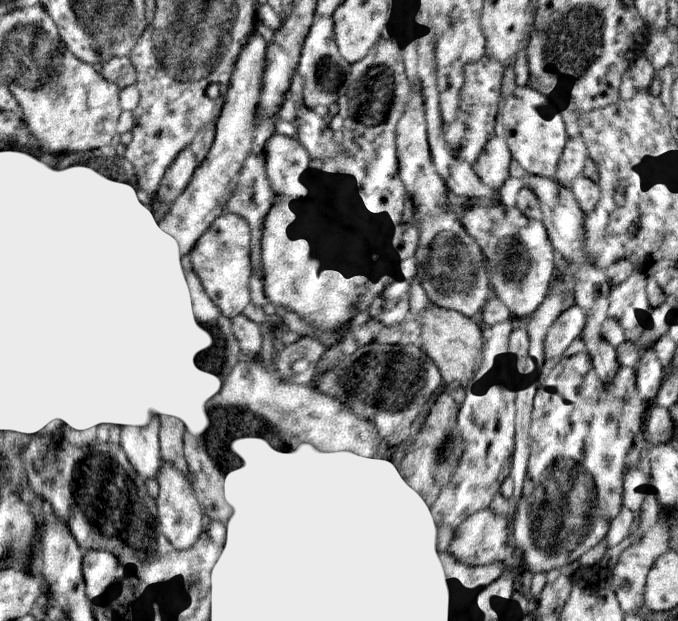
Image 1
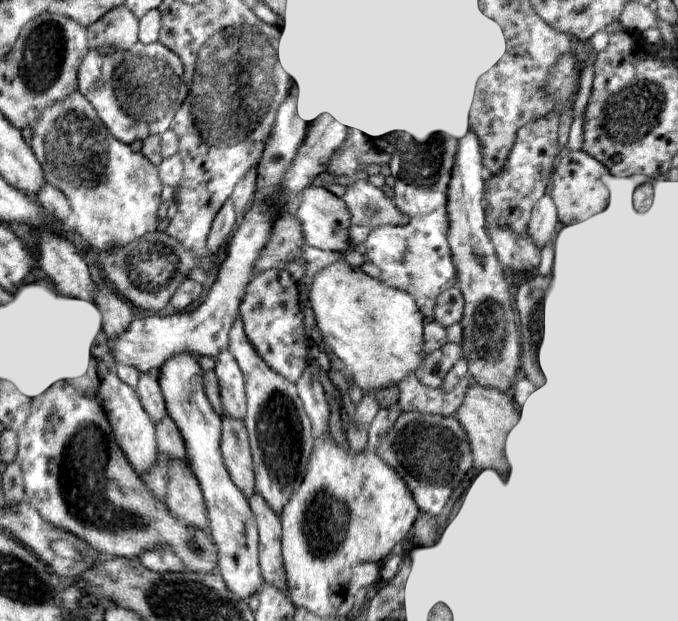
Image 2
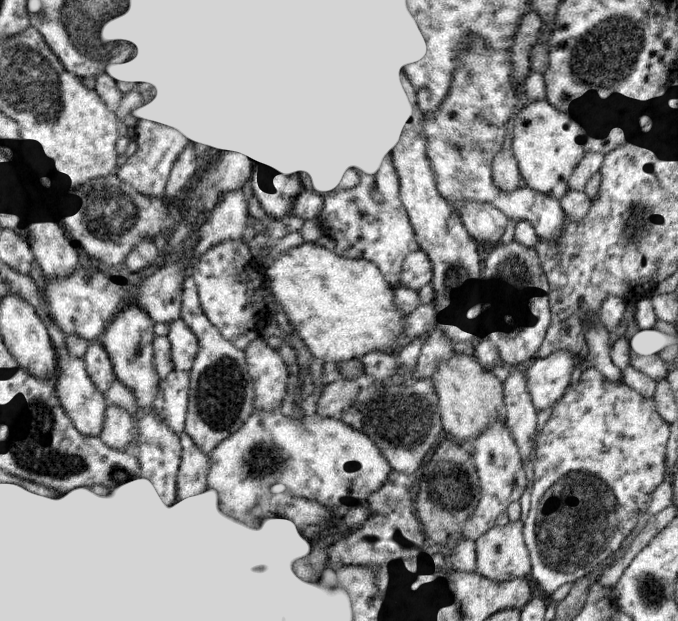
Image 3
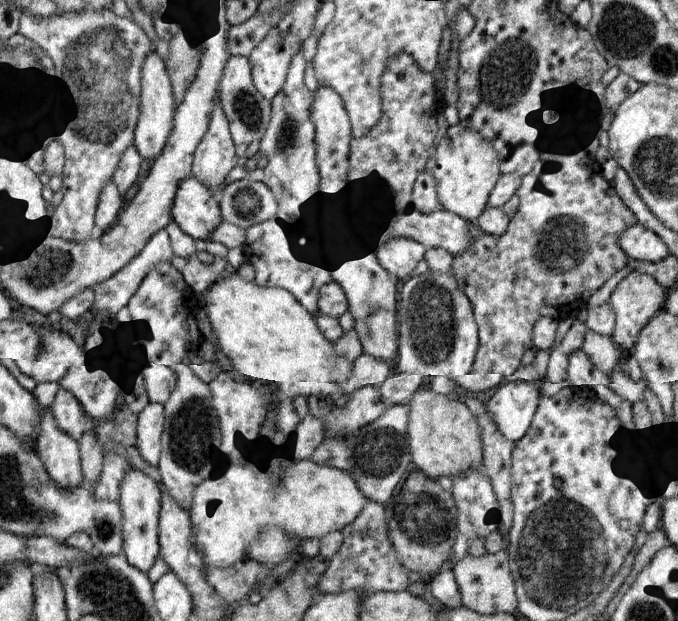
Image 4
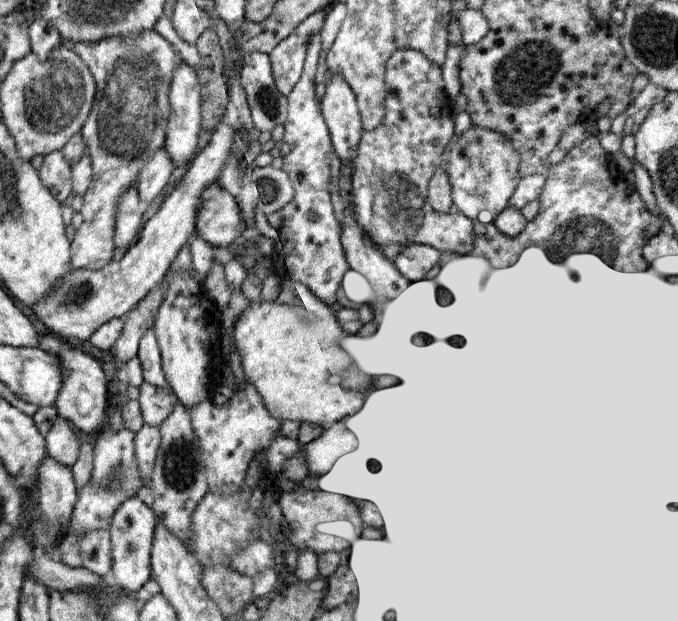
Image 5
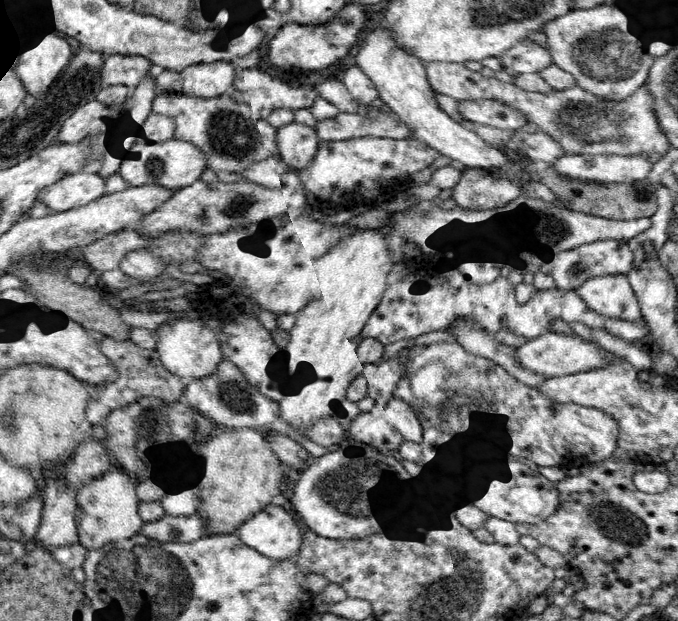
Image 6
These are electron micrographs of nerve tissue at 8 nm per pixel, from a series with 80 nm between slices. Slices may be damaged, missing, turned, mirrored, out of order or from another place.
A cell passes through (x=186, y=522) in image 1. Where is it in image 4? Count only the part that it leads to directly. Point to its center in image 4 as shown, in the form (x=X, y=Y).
(x=176, y=604)

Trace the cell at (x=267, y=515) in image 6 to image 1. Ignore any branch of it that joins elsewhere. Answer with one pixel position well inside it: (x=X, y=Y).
(x=567, y=328)

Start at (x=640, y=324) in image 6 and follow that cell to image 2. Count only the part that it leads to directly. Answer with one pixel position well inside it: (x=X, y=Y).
(x=417, y=263)

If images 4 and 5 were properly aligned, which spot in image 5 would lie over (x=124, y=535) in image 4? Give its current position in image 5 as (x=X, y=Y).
(x=114, y=552)

